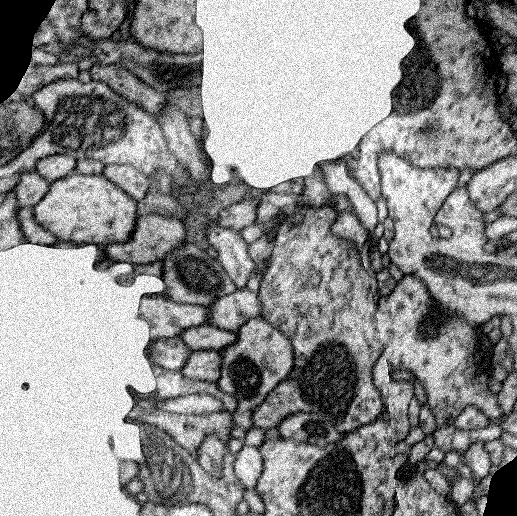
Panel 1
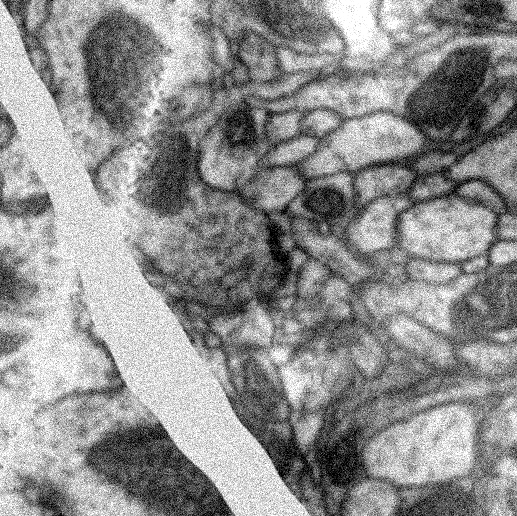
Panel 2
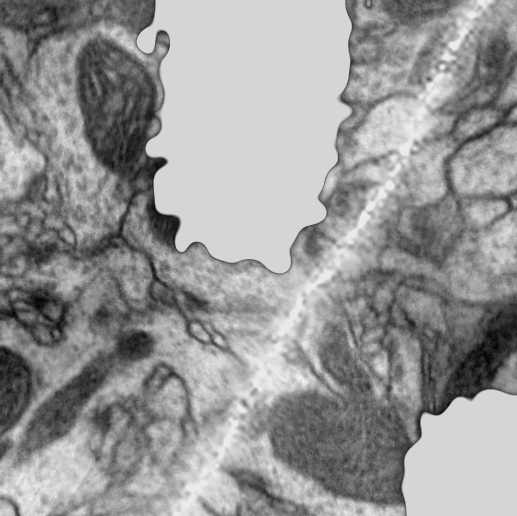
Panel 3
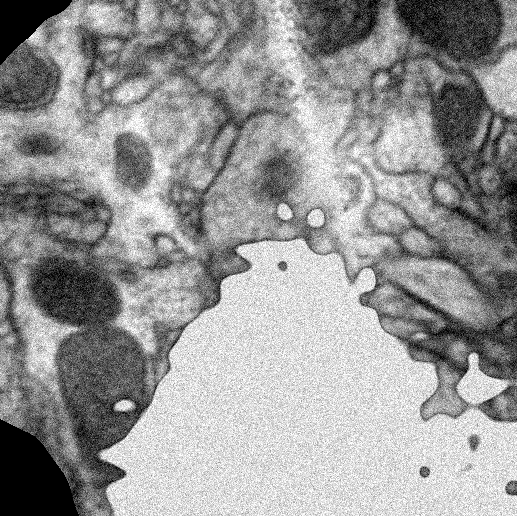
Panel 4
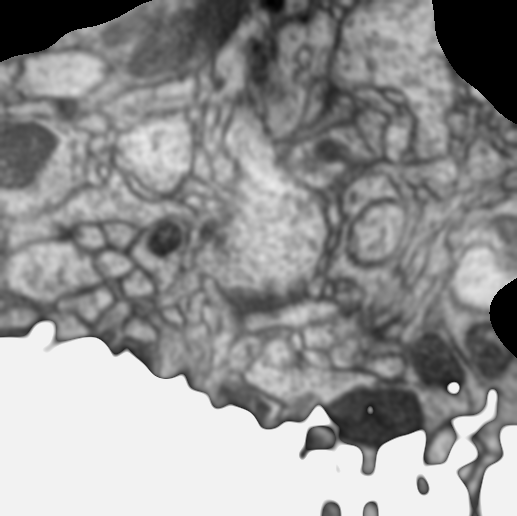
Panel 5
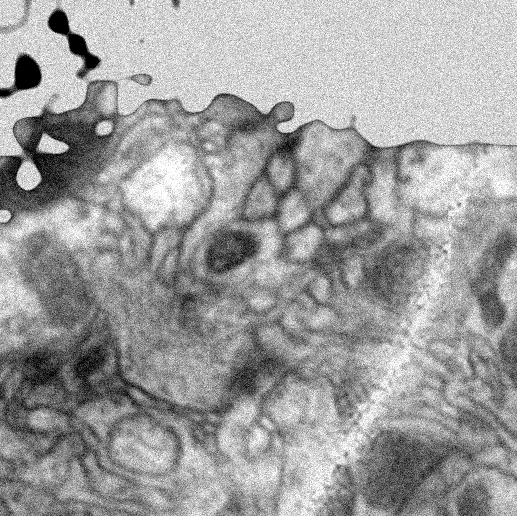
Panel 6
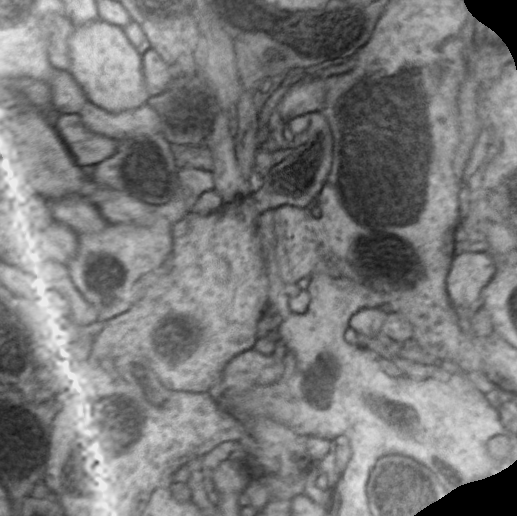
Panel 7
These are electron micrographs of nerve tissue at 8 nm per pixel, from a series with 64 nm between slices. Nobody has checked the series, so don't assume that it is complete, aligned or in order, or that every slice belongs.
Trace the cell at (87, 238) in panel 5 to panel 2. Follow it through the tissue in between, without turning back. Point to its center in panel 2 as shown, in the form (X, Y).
(316, 124)

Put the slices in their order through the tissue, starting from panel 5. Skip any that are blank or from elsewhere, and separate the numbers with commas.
5, 6, 4, 7, 3, 1, 2

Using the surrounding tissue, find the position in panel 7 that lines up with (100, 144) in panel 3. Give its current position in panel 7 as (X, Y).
(132, 435)

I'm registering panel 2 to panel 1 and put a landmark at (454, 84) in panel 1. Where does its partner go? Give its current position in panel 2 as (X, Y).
(77, 476)

